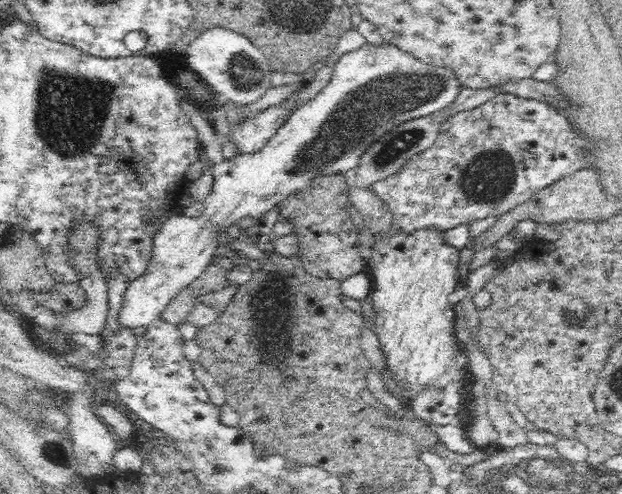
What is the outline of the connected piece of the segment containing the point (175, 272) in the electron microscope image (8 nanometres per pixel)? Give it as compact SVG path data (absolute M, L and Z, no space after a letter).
M384 41L383 44L370 44L366 42L360 49L355 49L350 51L350 53L345 53L344 55L339 56L340 59L336 61L334 65L334 73L330 82L312 99L307 103L304 103L299 108L290 114L285 123L278 129L278 132L268 141L268 144L262 149L252 152L252 153L241 153L235 155L229 160L224 160L221 163L212 165L212 175L214 178L213 186L211 193L206 196L204 199L204 213L200 217L186 217L180 213L174 213L168 220L164 221L160 231L154 235L154 243L152 243L152 255L150 255L150 263L146 267L146 273L143 273L140 277L134 279L129 283L125 294L123 295L123 300L121 301L121 308L119 309L119 325L122 325L125 328L125 331L132 330L135 327L146 327L150 325L154 319L158 319L164 309L168 307L168 303L182 291L182 289L188 287L201 273L204 271L211 263L212 259L216 256L216 249L220 243L220 233L227 233L228 227L238 224L242 219L246 217L251 217L252 219L258 220L263 216L268 214L268 211L275 209L279 204L282 204L292 193L298 193L302 191L310 181L314 178L318 178L320 175L338 175L340 173L346 173L348 169L355 169L358 165L360 157L364 155L364 151L368 147L372 146L375 142L378 142L380 137L386 136L392 129L407 123L412 119L418 117L424 117L424 115L430 115L434 112L441 111L446 107L452 106L455 98L459 95L459 92L464 87L461 82L458 80L457 75L452 69L447 69L446 67L441 67L438 63L433 65L432 63L423 62L417 59L416 56L401 50L398 46L391 44L390 42Z

